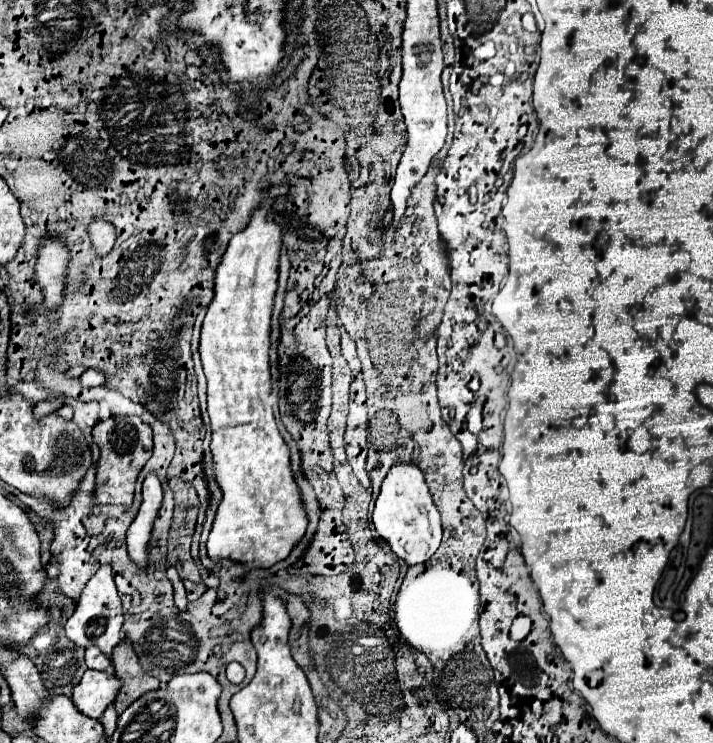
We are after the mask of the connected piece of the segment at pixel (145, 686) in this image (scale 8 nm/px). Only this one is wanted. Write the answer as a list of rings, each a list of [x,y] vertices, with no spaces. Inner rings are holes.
[[[125,637],[119,645],[113,647],[113,665],[115,665],[115,675],[123,681],[121,693],[115,699],[117,713],[123,713],[135,699],[145,695],[147,691],[159,689],[159,679],[143,671],[131,639]]]

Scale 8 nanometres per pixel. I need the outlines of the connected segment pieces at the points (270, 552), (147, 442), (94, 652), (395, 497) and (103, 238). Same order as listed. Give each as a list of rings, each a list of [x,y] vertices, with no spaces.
[[[283,183],[283,185],[275,185],[275,187],[269,187],[267,189],[267,197],[265,201],[253,211],[251,215],[251,221],[249,225],[239,231],[237,235],[233,235],[233,239],[229,241],[223,257],[221,257],[221,263],[217,265],[217,271],[215,271],[215,297],[211,301],[211,305],[207,307],[207,315],[205,315],[205,321],[203,321],[203,329],[201,329],[201,347],[199,347],[199,353],[201,353],[201,361],[203,361],[203,371],[205,371],[205,377],[207,377],[207,411],[209,411],[209,417],[211,417],[211,429],[213,429],[213,439],[211,439],[211,453],[213,453],[213,473],[215,473],[215,481],[223,493],[221,497],[221,503],[217,505],[217,513],[215,513],[215,521],[213,521],[213,527],[211,527],[211,533],[209,533],[209,539],[207,539],[207,557],[211,561],[221,561],[221,559],[231,559],[235,563],[241,563],[247,571],[253,569],[253,567],[271,567],[283,559],[289,557],[289,553],[293,551],[293,547],[303,539],[305,531],[307,531],[307,525],[309,525],[309,519],[307,519],[307,511],[305,511],[305,505],[303,505],[303,499],[301,499],[301,491],[293,479],[293,471],[291,471],[291,457],[289,457],[289,447],[287,443],[283,441],[279,429],[277,429],[277,421],[275,421],[275,409],[273,409],[273,403],[271,403],[271,371],[269,371],[269,347],[271,347],[271,313],[273,313],[273,305],[275,305],[275,291],[277,291],[277,279],[279,279],[279,253],[281,253],[281,237],[283,237],[283,231],[281,227],[269,219],[269,211],[271,207],[275,205],[275,201],[279,197],[285,197],[289,195],[289,185]]]
[[[115,415],[105,421],[99,421],[93,427],[93,439],[101,449],[97,461],[97,487],[95,487],[95,505],[121,505],[131,507],[135,481],[147,459],[153,451],[153,431],[141,417],[135,415]]]
[[[89,647],[87,649],[85,661],[87,661],[87,667],[89,669],[99,669],[99,671],[105,671],[111,665],[111,661],[97,647]]]
[[[395,461],[383,479],[381,493],[373,509],[373,523],[377,533],[391,545],[391,551],[407,561],[407,565],[425,563],[441,545],[441,515],[429,493],[423,471],[415,463]]]
[[[97,219],[91,223],[89,227],[89,237],[91,237],[91,243],[95,247],[95,251],[99,255],[105,255],[113,249],[113,243],[115,243],[115,229],[109,221],[105,219]]]

